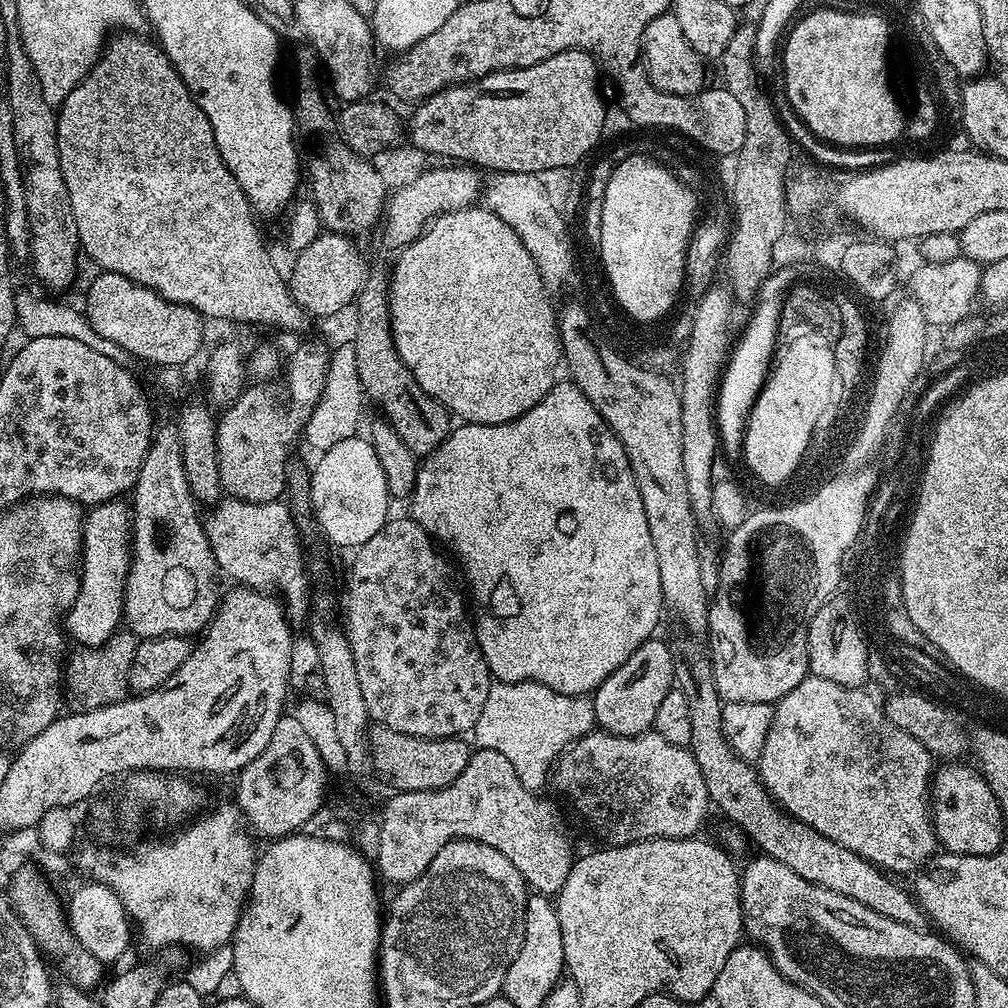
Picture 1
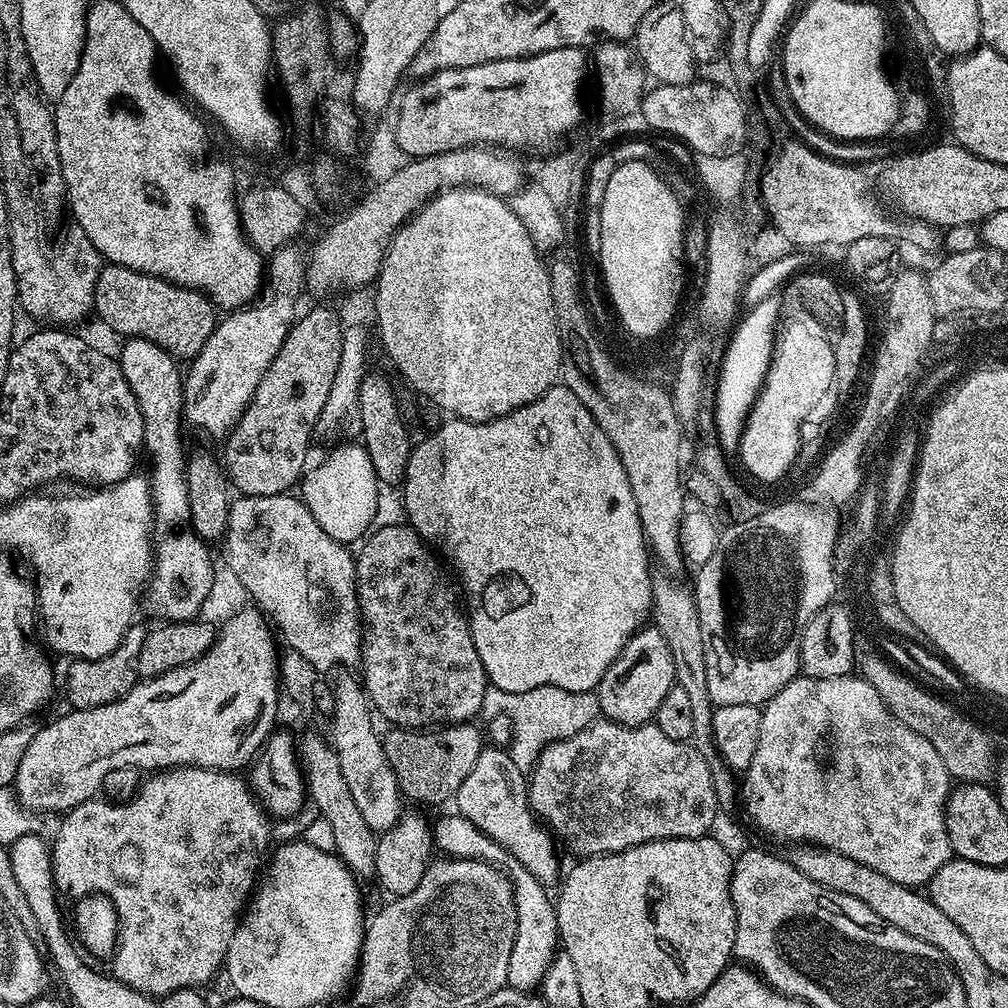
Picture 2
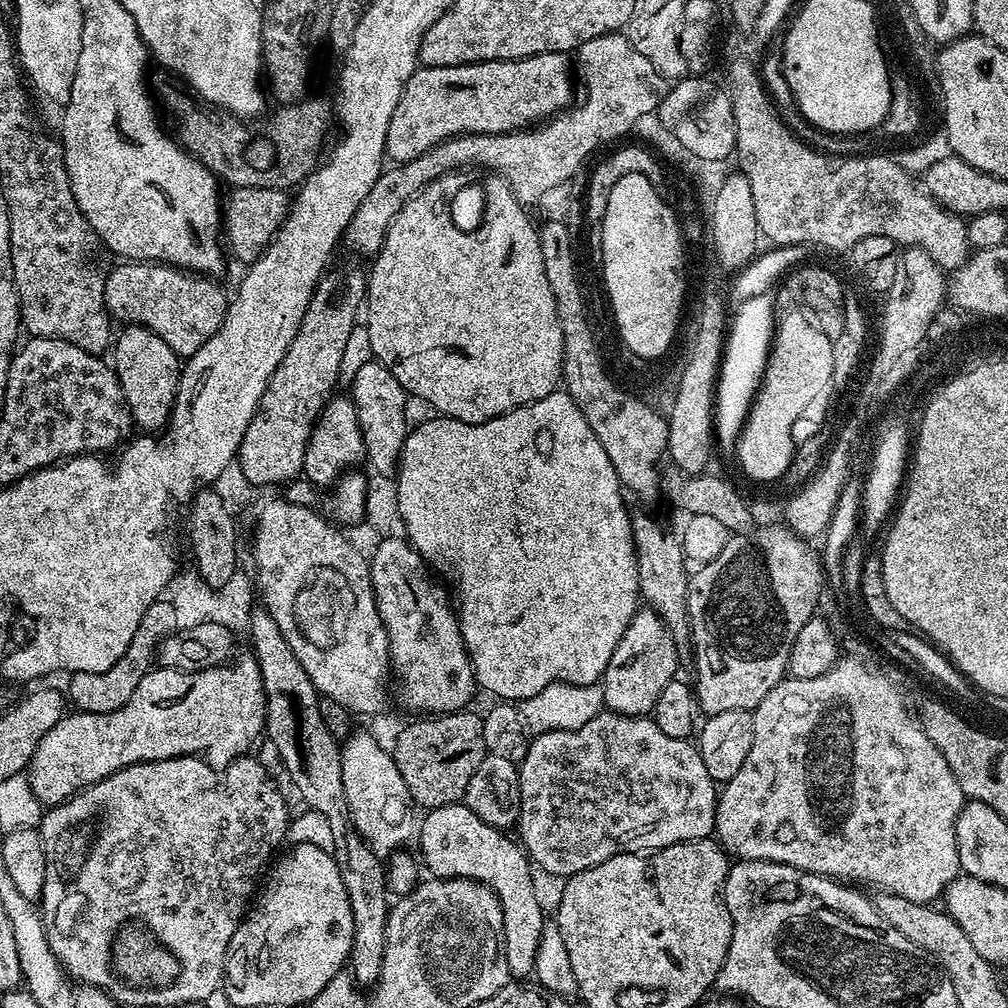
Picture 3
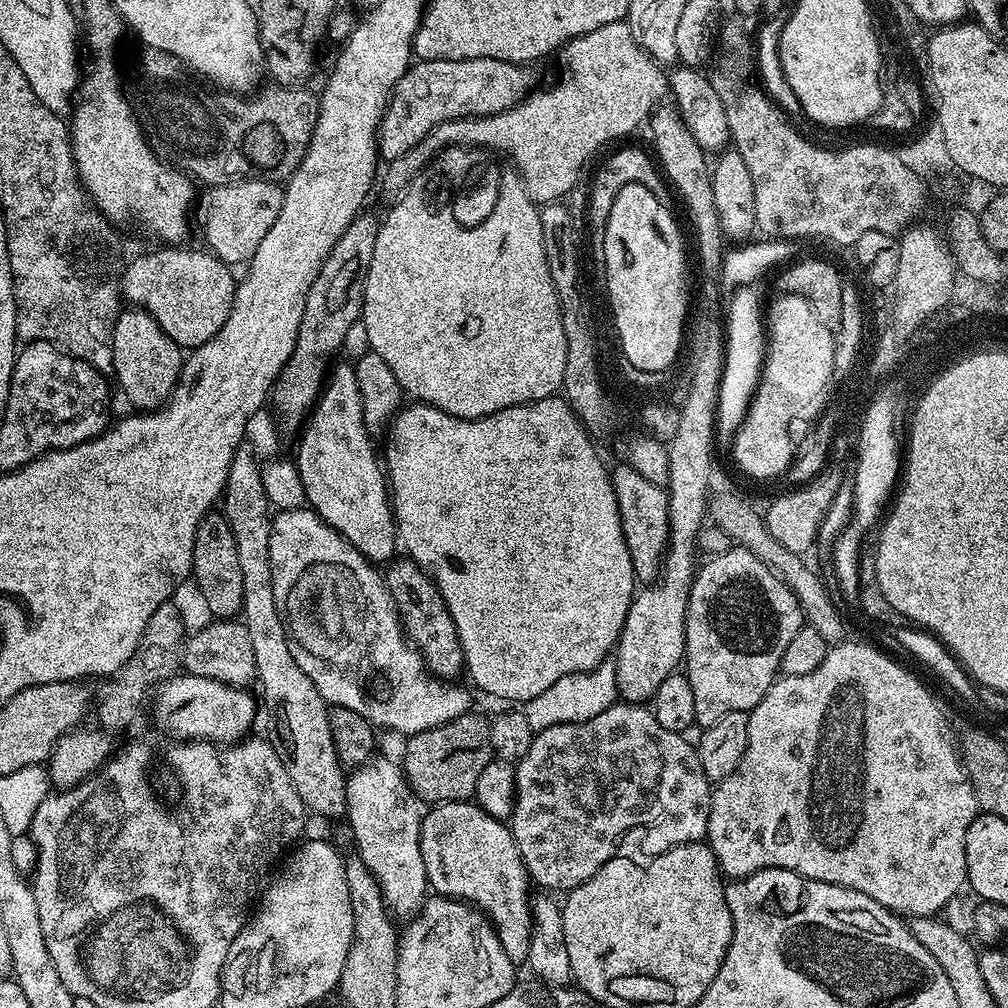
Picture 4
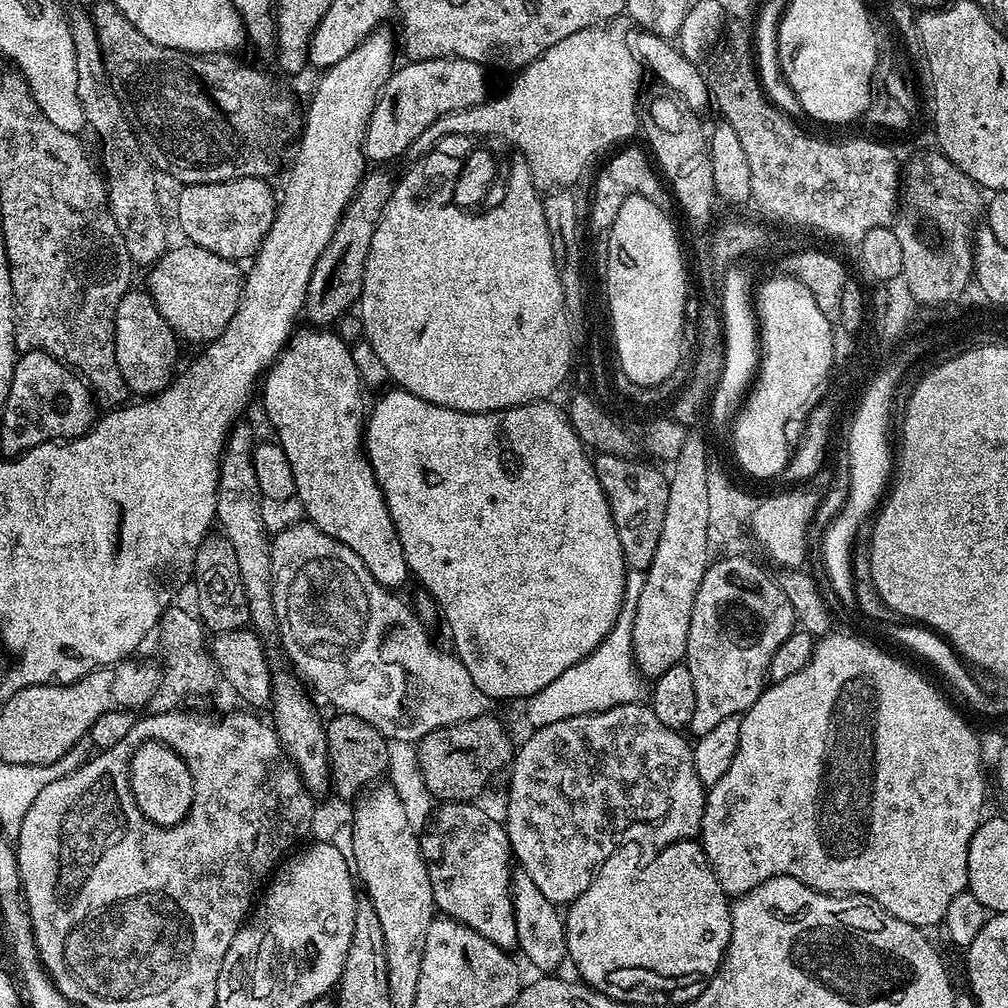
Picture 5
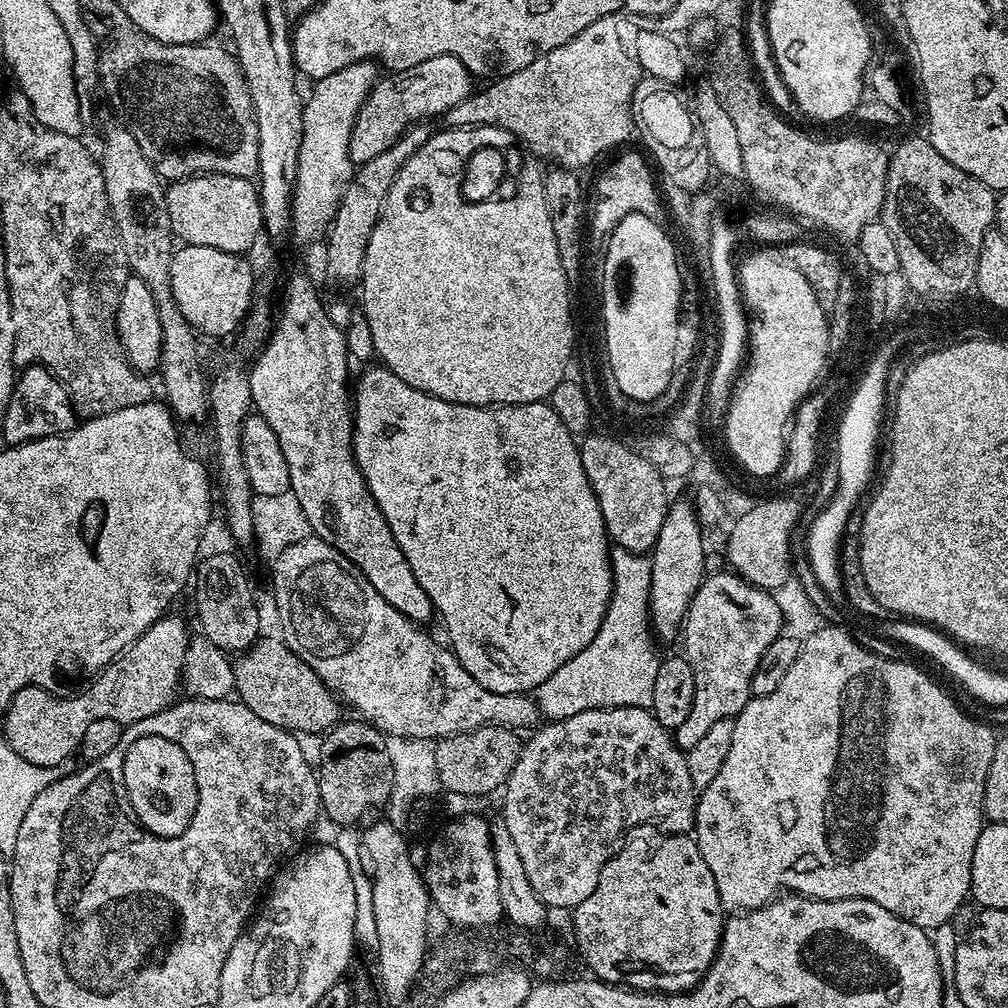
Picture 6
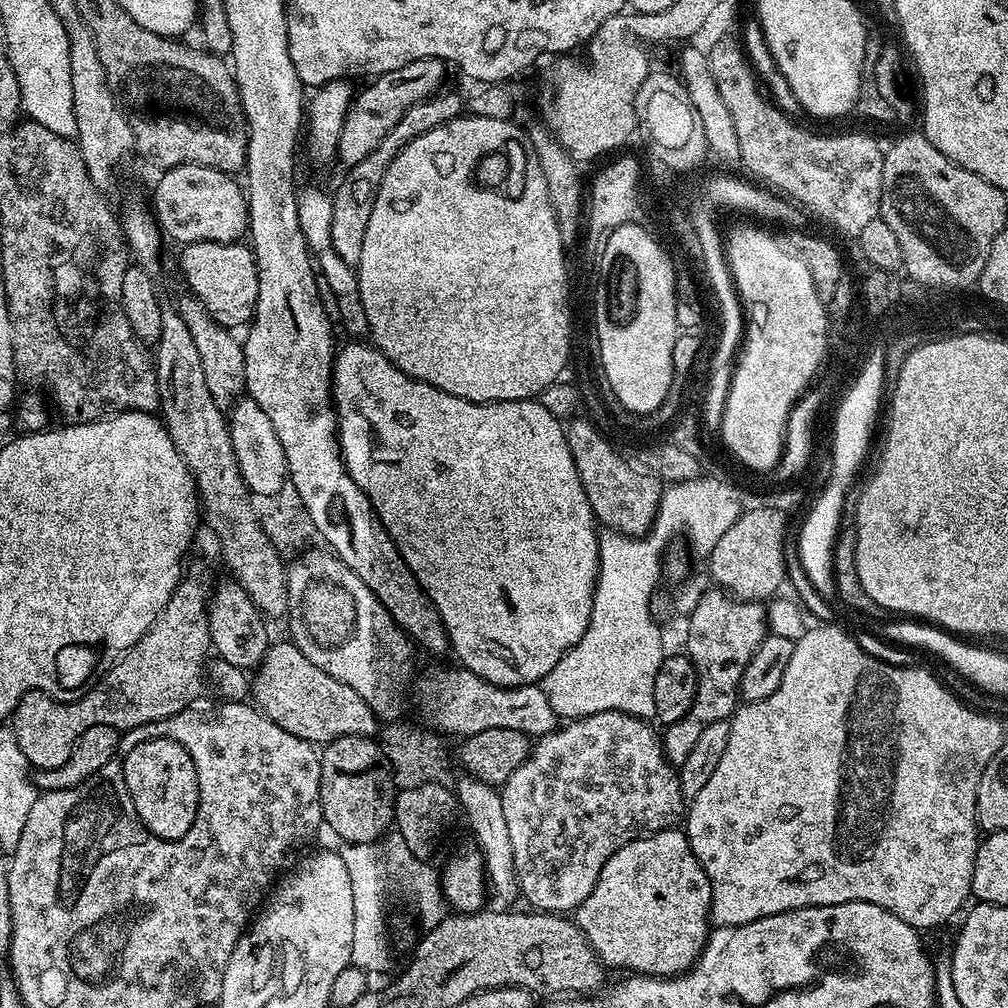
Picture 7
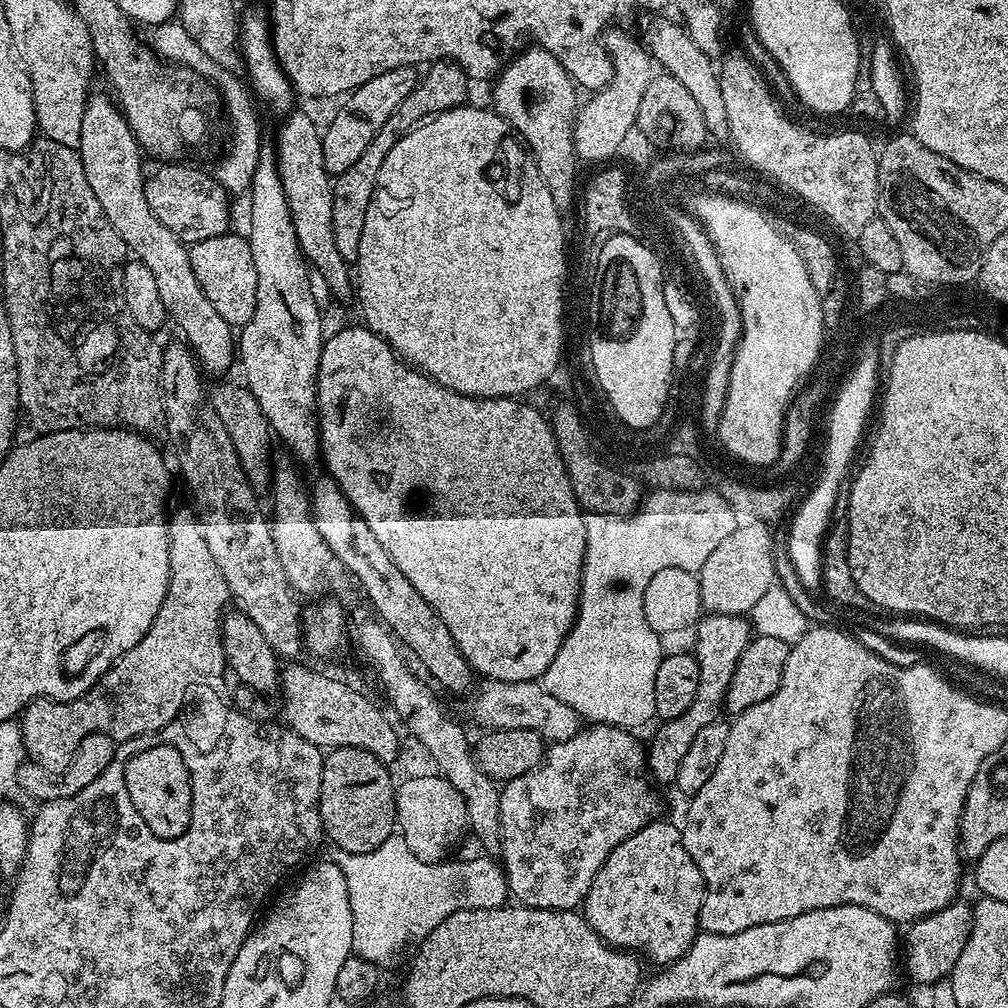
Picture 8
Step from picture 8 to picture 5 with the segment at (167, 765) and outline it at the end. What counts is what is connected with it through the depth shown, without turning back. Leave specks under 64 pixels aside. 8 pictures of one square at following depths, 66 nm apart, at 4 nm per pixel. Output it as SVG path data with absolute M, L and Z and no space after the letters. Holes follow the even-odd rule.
M146 740L136 748L129 764L129 780L135 802L148 820L172 827L184 820L193 802L193 778L185 760L157 740Z

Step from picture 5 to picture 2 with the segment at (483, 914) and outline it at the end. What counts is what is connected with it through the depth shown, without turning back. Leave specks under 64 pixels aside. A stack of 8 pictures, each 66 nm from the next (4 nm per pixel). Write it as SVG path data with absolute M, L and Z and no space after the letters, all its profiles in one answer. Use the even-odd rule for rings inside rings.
M459 814L444 816L432 828L432 838L437 849L440 848L445 857L457 860L484 860L500 869L514 888L514 906L516 907L516 937L514 938L514 950L510 950L510 966L508 967L507 987L516 988L520 992L531 993L539 989L542 978L550 966L550 962L556 957L560 944L560 931L556 921L556 906L553 897L548 897L549 889L518 862L518 858L511 856L494 838L482 834L474 822Z

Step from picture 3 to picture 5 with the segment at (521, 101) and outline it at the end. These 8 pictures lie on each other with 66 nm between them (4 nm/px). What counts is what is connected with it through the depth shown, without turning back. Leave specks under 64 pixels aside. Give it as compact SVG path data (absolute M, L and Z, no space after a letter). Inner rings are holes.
M454 56L433 60L413 60L393 71L392 77L376 99L370 122L364 135L364 159L376 166L384 166L387 160L403 157L410 142L426 130L440 116L454 110L478 106L490 95L485 65L469 60L457 60Z

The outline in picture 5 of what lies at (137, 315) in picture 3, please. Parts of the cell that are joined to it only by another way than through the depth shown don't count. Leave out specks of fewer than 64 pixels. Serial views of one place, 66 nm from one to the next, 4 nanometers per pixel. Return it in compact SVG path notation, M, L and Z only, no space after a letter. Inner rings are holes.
M181 243L181 248L169 247L164 257L151 269L146 290L158 306L158 314L166 318L179 339L193 340L197 346L216 340L230 326L234 310L238 310L240 295L244 289L245 273L235 260L218 258L202 246Z

